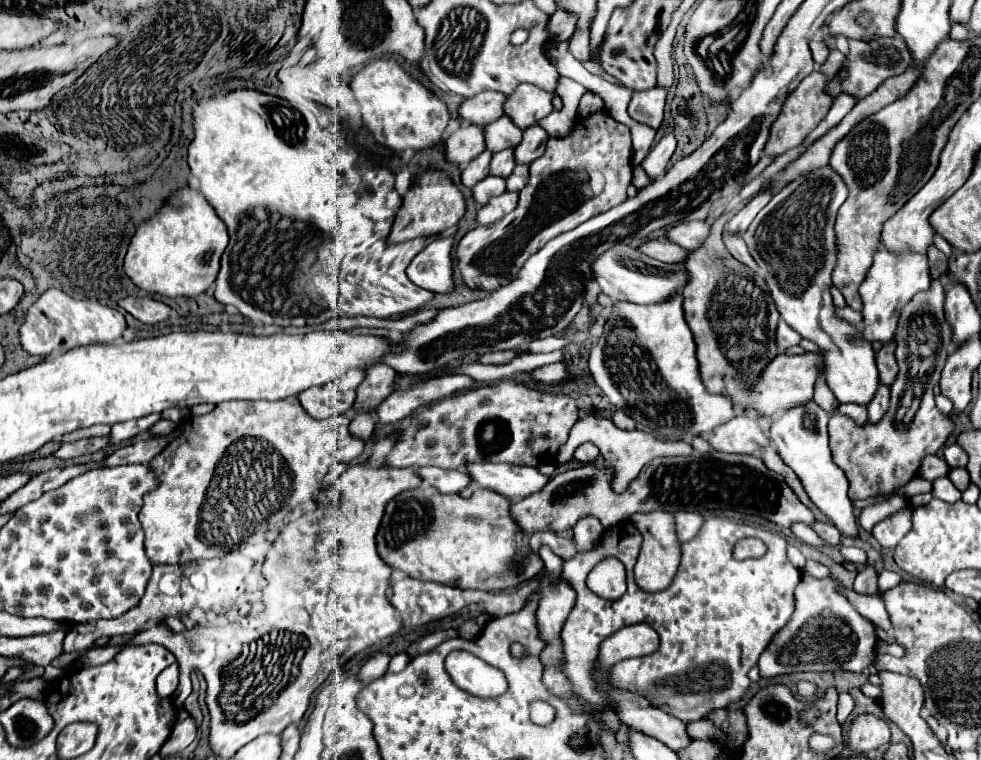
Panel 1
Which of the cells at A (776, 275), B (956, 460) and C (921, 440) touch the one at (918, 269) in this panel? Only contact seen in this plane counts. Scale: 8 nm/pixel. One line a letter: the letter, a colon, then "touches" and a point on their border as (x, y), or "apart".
A: touches (861, 338)
B: apart
C: touches (904, 306)

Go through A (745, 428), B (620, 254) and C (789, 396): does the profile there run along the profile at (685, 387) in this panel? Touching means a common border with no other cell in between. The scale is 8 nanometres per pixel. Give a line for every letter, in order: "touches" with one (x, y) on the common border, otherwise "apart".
A: touches (721, 425)
B: touches (647, 303)
C: touches (732, 402)

